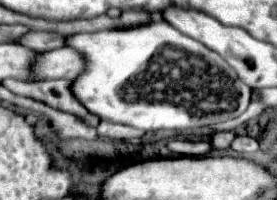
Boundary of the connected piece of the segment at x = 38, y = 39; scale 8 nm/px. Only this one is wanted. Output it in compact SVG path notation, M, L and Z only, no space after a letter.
M28 32L18 42L28 48L34 48L36 52L48 52L66 46L66 38L58 36L56 32Z

